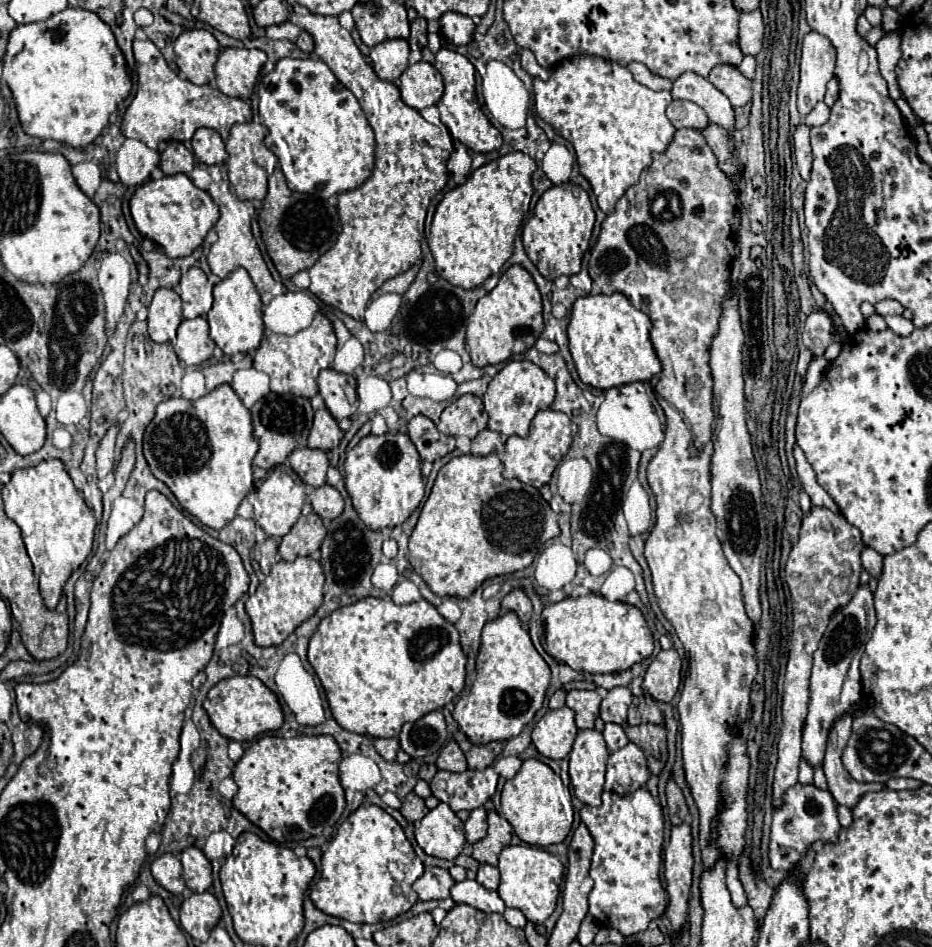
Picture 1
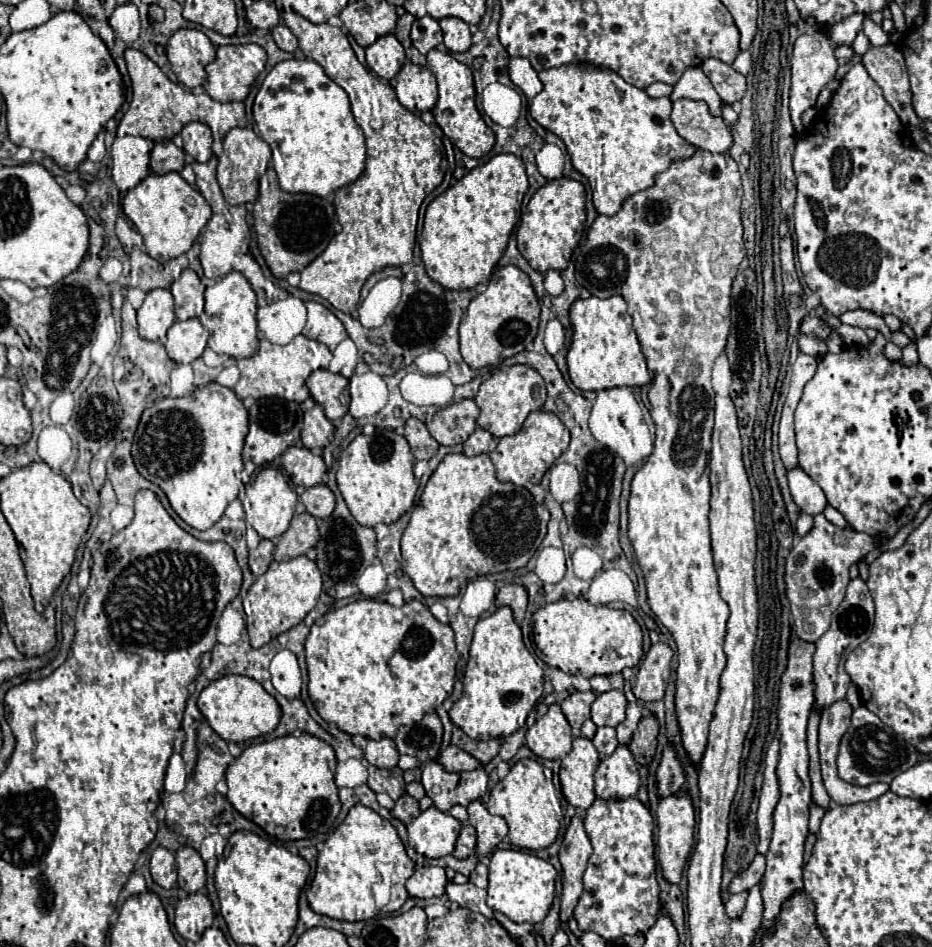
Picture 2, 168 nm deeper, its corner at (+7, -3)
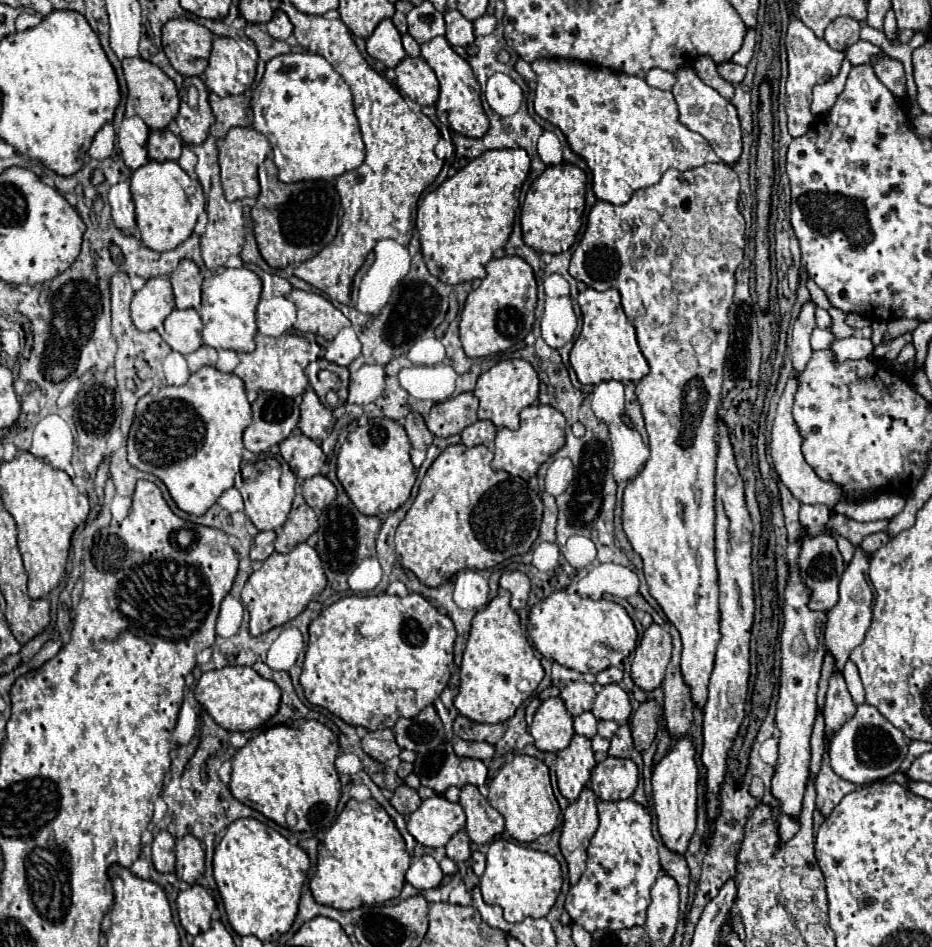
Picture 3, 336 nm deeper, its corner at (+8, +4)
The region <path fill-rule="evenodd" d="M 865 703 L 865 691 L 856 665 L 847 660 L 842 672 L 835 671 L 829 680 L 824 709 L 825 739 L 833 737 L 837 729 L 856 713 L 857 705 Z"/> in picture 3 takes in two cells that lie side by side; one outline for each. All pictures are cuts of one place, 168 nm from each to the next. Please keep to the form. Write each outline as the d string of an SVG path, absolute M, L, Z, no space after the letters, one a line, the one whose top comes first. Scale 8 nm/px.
M848 659L841 673L846 682L846 686L850 691L854 705L857 706L865 703L865 691L856 665Z
M835 671L829 680L824 709L821 711L825 720L824 734L827 741L854 716L856 709L842 673Z

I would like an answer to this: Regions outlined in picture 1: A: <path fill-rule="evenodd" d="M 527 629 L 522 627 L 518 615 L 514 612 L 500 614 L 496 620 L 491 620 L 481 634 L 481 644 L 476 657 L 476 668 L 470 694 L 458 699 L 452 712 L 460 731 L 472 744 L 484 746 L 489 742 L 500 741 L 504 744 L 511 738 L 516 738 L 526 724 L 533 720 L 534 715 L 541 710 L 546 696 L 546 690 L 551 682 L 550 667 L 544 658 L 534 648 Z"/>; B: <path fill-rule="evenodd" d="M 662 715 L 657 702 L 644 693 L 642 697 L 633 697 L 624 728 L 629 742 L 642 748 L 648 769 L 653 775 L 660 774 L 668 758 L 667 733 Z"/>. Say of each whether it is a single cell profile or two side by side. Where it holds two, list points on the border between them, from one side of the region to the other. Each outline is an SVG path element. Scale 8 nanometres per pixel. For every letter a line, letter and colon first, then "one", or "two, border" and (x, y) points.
A: one
B: two, border (627, 724), (653, 723), (662, 725)

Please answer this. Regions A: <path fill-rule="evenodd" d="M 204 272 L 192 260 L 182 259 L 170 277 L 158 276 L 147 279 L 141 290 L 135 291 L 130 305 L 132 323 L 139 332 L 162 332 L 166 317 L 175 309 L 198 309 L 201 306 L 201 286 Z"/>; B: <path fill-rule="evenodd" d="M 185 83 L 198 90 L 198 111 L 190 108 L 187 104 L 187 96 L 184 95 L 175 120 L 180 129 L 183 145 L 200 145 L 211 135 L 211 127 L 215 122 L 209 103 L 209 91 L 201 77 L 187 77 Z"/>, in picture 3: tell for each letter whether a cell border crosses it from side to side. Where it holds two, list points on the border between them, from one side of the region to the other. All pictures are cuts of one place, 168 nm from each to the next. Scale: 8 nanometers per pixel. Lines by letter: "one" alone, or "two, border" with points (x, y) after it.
A: two, border (169, 277), (173, 293), (175, 308)
B: one

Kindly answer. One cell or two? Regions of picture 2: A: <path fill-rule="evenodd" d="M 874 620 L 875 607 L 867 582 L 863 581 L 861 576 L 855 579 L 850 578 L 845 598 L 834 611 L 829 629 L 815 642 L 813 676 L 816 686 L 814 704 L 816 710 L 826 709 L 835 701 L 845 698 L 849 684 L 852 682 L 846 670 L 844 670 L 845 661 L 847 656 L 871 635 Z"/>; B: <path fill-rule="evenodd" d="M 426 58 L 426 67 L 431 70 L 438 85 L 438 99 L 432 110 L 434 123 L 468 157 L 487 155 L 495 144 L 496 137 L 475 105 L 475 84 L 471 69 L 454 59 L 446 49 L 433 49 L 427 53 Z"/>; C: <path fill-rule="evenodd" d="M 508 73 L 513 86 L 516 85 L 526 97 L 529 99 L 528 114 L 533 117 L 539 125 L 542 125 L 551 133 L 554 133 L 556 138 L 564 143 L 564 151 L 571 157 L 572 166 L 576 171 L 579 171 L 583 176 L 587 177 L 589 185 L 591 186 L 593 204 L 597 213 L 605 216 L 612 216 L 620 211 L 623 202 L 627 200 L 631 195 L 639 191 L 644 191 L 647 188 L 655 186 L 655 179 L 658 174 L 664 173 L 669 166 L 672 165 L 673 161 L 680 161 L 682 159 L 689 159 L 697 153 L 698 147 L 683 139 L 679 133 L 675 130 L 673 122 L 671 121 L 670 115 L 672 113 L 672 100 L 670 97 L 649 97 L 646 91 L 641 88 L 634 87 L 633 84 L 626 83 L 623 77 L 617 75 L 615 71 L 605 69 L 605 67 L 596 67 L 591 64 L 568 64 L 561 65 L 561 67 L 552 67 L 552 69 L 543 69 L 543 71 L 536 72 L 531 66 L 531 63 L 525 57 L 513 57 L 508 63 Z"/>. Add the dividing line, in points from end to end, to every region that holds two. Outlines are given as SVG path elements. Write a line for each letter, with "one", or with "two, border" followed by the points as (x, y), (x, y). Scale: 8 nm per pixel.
A: one
B: one
C: two, border (538, 72), (537, 75), (542, 88), (529, 99)

